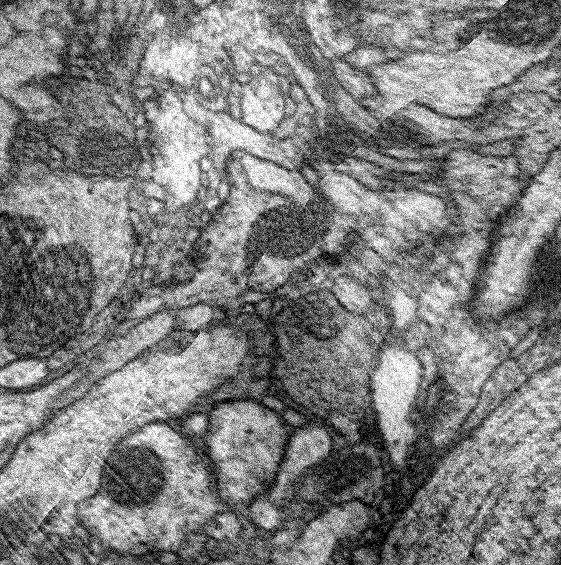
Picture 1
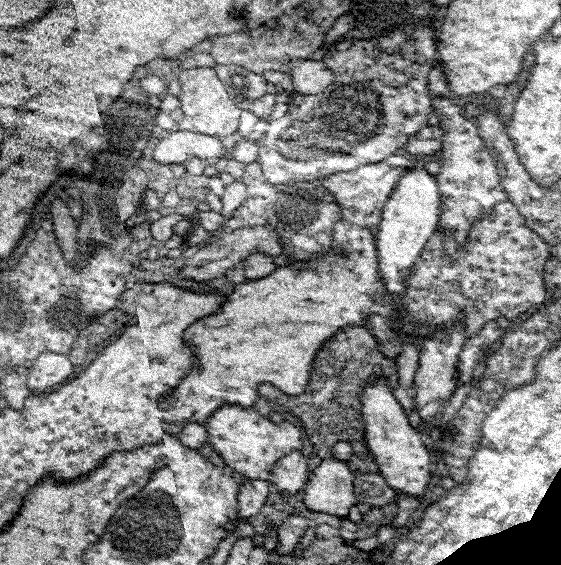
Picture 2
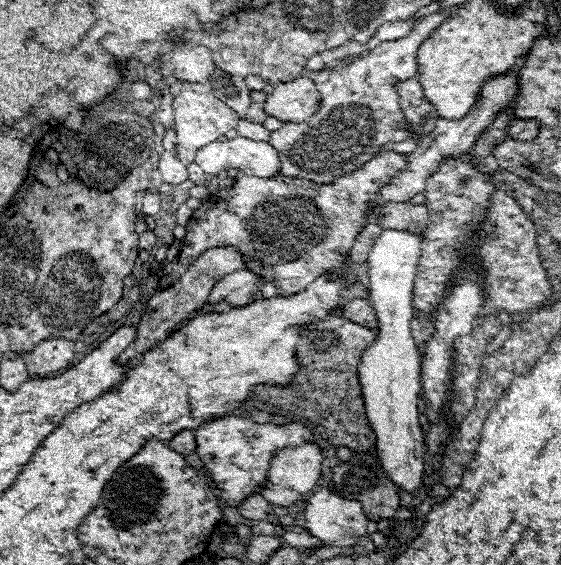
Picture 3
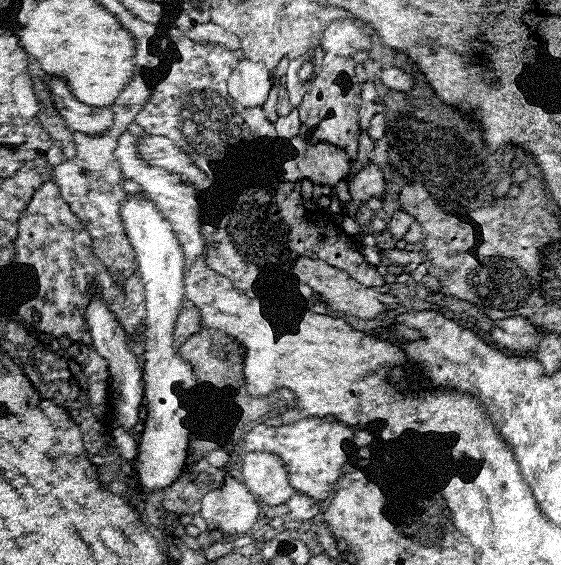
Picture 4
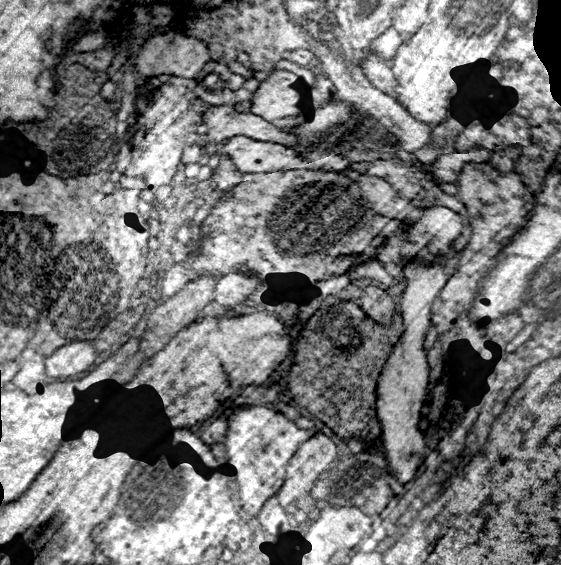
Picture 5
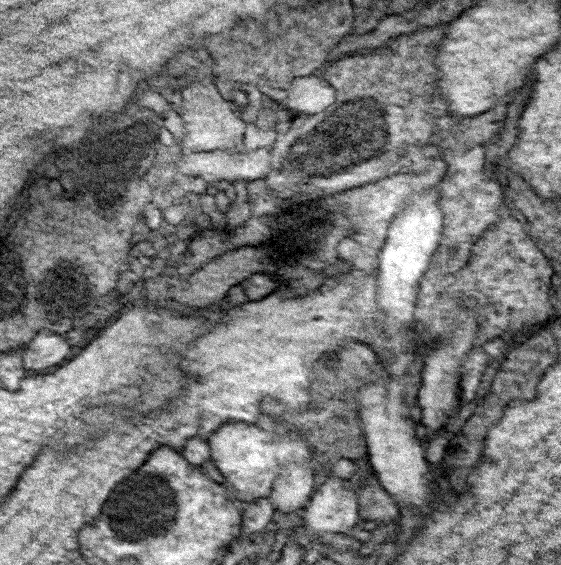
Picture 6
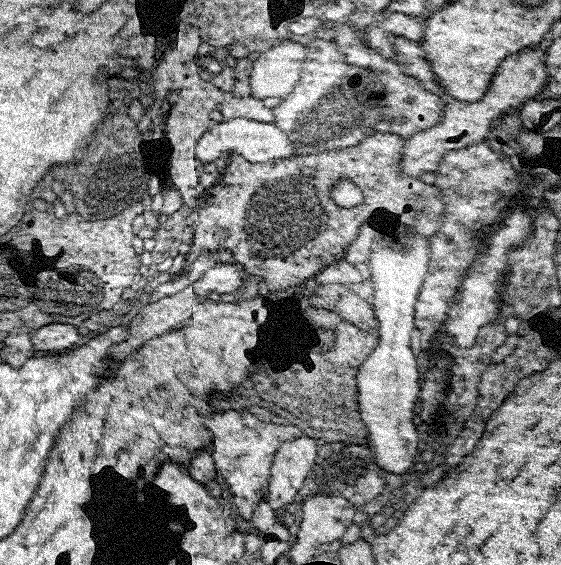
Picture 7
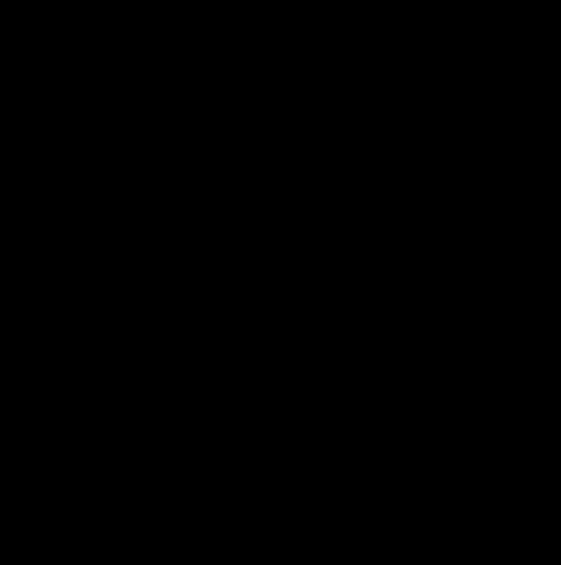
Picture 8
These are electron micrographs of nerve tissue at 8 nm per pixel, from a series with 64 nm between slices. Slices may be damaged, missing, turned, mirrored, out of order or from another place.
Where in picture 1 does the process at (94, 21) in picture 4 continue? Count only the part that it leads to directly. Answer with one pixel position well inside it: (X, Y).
(508, 31)

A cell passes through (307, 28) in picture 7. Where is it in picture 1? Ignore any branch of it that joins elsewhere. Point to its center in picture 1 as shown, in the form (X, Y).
(264, 59)

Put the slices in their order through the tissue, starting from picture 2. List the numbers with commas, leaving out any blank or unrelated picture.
2, 6, 4, 3, 7, 5, 1

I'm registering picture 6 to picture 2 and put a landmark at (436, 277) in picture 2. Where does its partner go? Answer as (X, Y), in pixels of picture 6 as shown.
(440, 295)

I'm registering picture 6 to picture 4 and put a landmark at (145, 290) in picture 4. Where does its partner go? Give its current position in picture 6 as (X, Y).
(415, 294)

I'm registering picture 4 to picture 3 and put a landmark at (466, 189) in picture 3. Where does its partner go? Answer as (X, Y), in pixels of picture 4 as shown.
(83, 174)

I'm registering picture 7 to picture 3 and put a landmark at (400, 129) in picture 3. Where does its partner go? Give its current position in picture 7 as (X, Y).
(412, 104)

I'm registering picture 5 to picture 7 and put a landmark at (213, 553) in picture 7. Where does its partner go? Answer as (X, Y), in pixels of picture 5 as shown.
(217, 513)

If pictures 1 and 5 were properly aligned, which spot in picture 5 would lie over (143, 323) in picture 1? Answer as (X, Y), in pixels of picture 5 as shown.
(174, 299)

